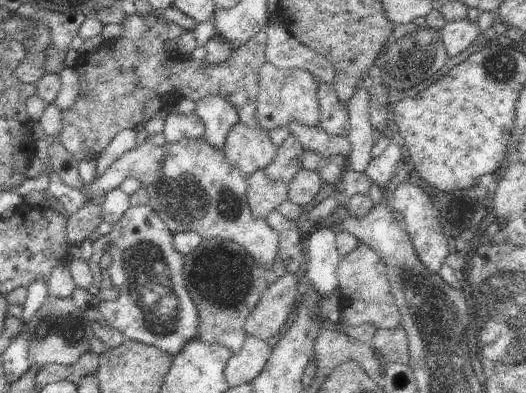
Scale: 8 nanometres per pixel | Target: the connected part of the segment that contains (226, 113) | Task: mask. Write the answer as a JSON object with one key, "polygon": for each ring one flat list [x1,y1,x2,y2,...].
{"polygon":[[208,96,197,103,195,113,204,122,206,143,222,150,228,132,239,122,235,107,220,96]]}

